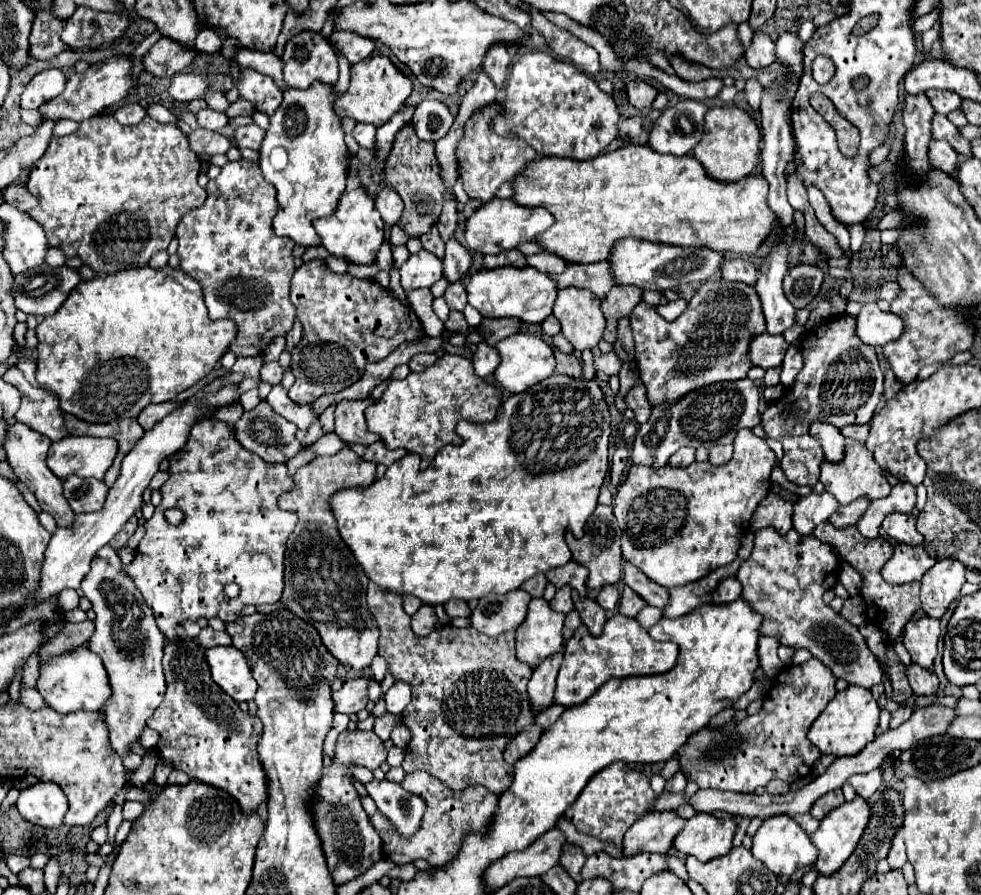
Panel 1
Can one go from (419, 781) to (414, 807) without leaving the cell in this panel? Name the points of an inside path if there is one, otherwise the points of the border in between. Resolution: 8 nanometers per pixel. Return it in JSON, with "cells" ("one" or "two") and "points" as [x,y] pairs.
{"cells":"two","points":[[413,835],[420,829],[426,803],[422,797],[402,788],[401,784]]}

